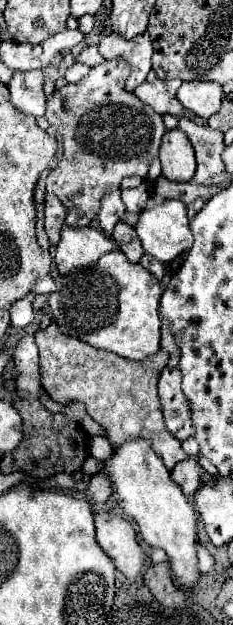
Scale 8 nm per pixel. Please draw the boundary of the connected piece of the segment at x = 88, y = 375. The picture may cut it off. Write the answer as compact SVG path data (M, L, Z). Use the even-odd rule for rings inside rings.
M56 322L40 328L34 338L40 350L42 386L48 396L58 404L66 404L72 400L84 402L88 414L106 430L106 438L110 440L112 448L140 436L152 440L154 450L162 456L168 470L172 470L182 458L188 458L188 454L180 446L180 440L176 440L166 430L162 422L162 410L158 406L156 384L158 374L168 364L168 352L160 350L158 354L142 362L126 360L114 352L94 348L80 338L62 334Z

